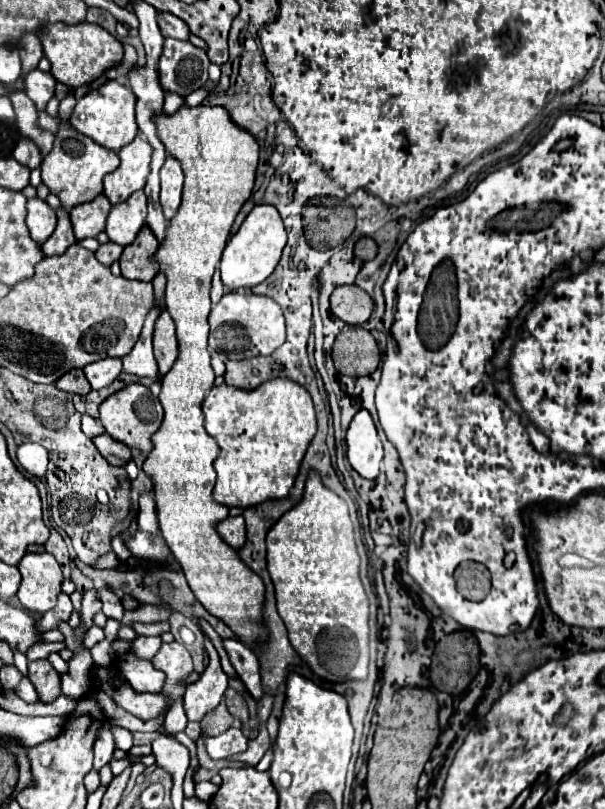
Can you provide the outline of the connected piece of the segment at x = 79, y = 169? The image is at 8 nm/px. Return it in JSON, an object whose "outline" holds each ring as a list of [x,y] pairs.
{"outline":[[[64,100],[60,102],[60,128],[56,132],[54,148],[42,162],[42,182],[48,186],[52,194],[58,196],[64,208],[74,208],[76,204],[86,204],[94,200],[102,192],[102,178],[110,172],[114,172],[120,164],[118,154],[112,150],[102,148],[88,136],[76,132],[68,124],[68,116],[72,114],[72,104],[66,104]]]}

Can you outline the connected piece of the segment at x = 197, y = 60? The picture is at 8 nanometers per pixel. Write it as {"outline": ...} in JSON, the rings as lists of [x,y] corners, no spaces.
{"outline":[[[164,40],[160,56],[160,84],[164,92],[186,98],[208,82],[210,60],[204,50],[182,40]]]}

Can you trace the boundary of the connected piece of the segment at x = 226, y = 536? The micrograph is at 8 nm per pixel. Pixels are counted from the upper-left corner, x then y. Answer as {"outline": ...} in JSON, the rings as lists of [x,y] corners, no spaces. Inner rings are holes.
{"outline":[[[236,516],[236,518],[226,518],[226,522],[218,524],[218,534],[222,536],[222,540],[226,544],[230,544],[232,548],[240,550],[246,542],[246,528],[244,528],[244,518]]]}

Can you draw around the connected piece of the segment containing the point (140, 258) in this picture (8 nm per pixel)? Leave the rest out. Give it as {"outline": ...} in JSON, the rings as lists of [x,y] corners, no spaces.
{"outline":[[[144,226],[142,232],[138,234],[138,240],[134,240],[130,248],[124,248],[120,256],[122,276],[128,280],[152,282],[154,276],[160,272],[160,264],[154,260],[156,250],[158,250],[158,240],[154,240],[150,228]]]}

